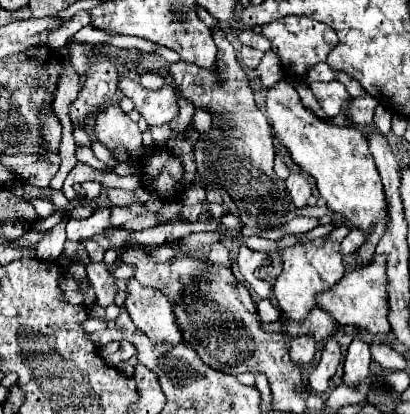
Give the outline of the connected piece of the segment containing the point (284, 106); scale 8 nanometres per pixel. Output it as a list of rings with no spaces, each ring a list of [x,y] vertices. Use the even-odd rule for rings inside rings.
[[[280,80],[272,88],[268,88],[266,116],[278,144],[288,150],[292,162],[300,170],[316,180],[316,188],[326,200],[328,208],[342,214],[354,228],[370,232],[372,226],[368,242],[356,254],[362,260],[370,260],[374,256],[376,242],[384,234],[386,198],[374,158],[368,152],[366,136],[354,126],[336,126],[328,122],[320,124],[320,118],[302,106],[296,90],[286,80]]]

